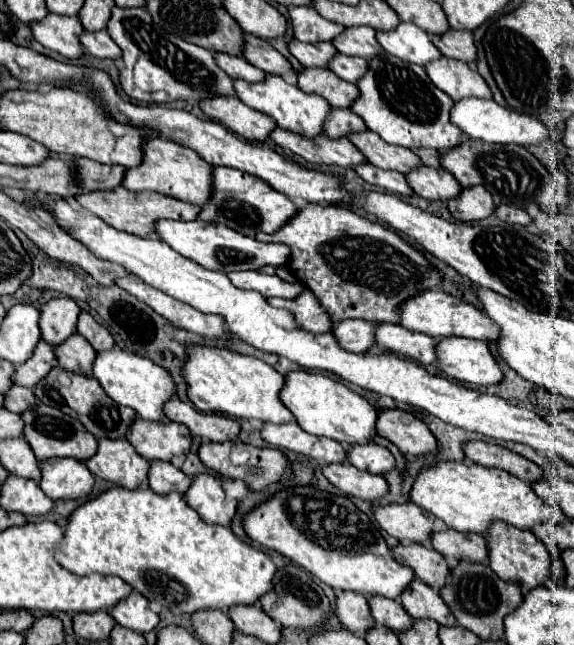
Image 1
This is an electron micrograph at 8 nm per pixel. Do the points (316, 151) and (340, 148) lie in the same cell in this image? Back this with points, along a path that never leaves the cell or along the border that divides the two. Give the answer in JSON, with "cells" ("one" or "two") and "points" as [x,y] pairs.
{"cells":"one","points":[[333,146]]}

